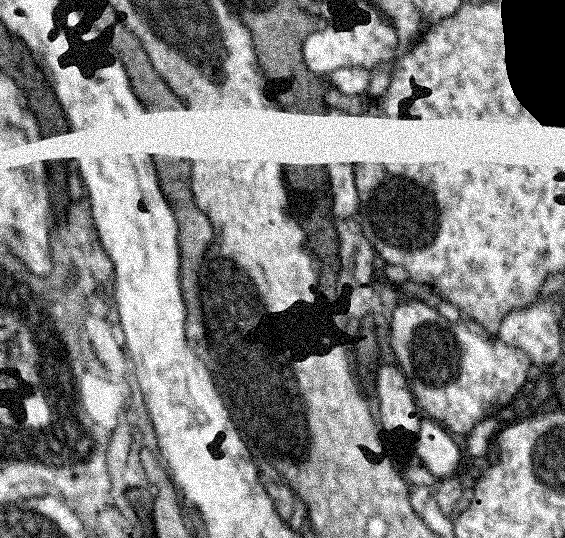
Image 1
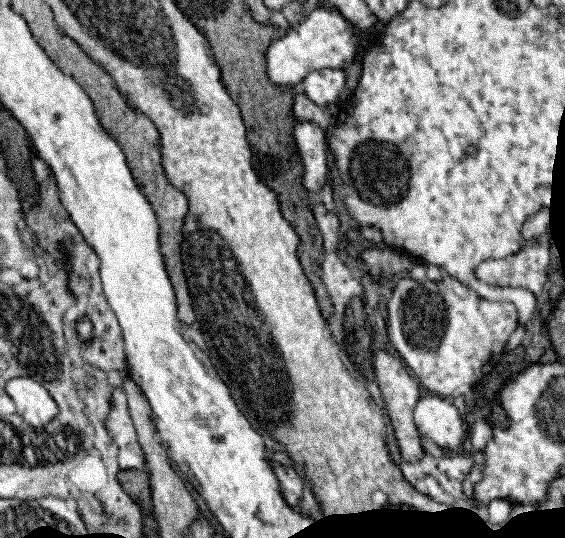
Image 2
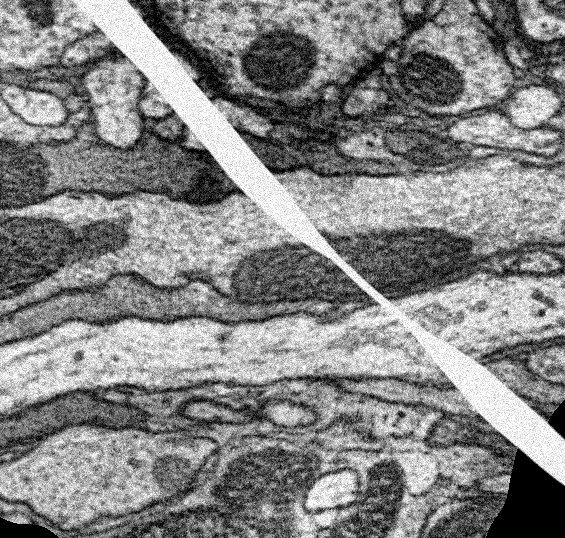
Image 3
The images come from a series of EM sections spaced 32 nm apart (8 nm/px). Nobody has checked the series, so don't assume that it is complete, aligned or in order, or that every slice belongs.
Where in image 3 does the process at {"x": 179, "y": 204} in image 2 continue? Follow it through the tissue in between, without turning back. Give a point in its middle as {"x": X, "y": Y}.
{"x": 123, "y": 295}

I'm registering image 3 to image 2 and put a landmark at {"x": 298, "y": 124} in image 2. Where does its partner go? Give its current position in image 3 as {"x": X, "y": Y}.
{"x": 181, "y": 139}

